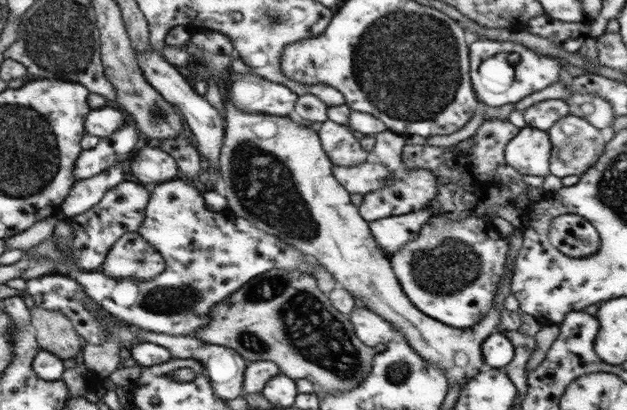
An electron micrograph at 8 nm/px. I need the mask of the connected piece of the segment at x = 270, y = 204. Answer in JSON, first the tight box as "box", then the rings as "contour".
{"box":[218,100,500,387],"contour":[[[225,100],[224,105],[227,126],[220,147],[218,165],[221,191],[227,198],[227,208],[236,217],[249,220],[257,229],[278,237],[280,241],[305,255],[312,256],[354,299],[362,299],[371,311],[392,323],[425,362],[433,364],[435,368],[441,368],[449,380],[449,387],[463,387],[472,381],[475,375],[485,368],[481,351],[483,342],[497,331],[500,323],[499,312],[494,308],[495,302],[483,321],[463,329],[447,326],[419,311],[403,291],[389,258],[371,233],[369,222],[361,217],[358,207],[351,203],[350,193],[335,179],[332,163],[322,148],[317,130],[305,127],[301,122],[293,120],[293,116],[241,111],[231,100]]]}

